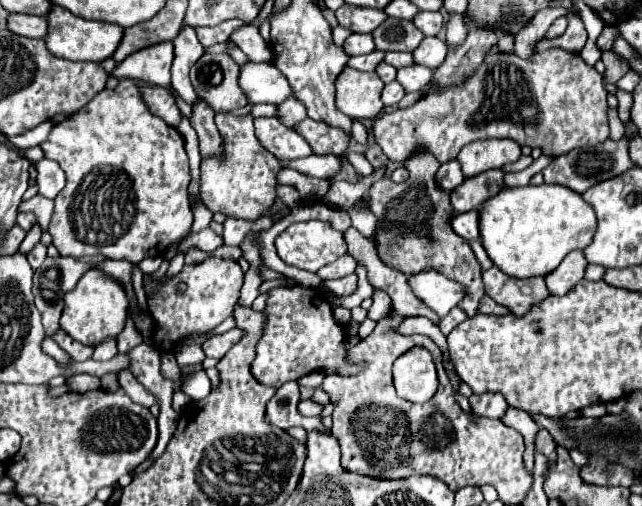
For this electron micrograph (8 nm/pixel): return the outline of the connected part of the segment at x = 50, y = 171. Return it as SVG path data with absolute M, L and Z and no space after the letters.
M40 160L40 162L30 162L38 176L36 176L36 184L38 184L38 194L42 196L48 196L48 198L54 198L66 184L66 176L62 172L62 168L58 166L58 162L54 160Z

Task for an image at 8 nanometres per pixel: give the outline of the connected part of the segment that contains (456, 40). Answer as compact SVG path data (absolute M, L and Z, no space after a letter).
M448 12L448 20L446 20L446 42L456 46L462 44L466 38L466 26L462 22L462 16L456 12Z

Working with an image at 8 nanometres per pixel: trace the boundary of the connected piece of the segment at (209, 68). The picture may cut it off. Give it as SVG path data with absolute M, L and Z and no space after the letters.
M202 54L190 68L190 82L198 98L206 98L214 112L230 112L248 104L238 88L238 64L228 54Z

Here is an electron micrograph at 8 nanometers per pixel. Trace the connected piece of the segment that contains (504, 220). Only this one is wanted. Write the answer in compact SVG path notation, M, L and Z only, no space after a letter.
M516 186L516 188L502 188L482 210L478 210L478 228L480 228L480 240L486 248L486 254L490 260L502 268L506 274L514 278L530 278L530 276L546 276L550 270L554 270L562 258L570 250L584 250L596 228L596 214L594 210L582 200L580 194L570 192L566 186Z

